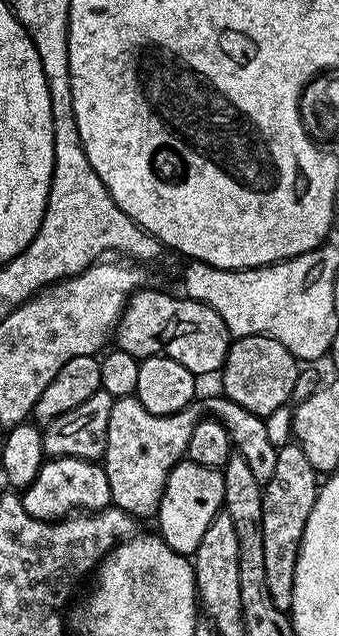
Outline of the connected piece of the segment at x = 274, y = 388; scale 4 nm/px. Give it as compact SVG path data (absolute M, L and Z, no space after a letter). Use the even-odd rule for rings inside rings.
M239 335L231 342L226 354L220 372L220 391L225 398L236 401L236 405L244 405L244 409L265 417L291 402L299 370L299 360L288 353L280 341L267 335Z

